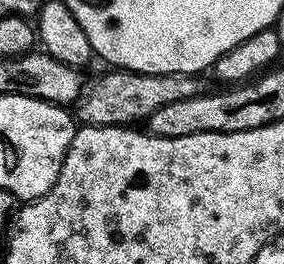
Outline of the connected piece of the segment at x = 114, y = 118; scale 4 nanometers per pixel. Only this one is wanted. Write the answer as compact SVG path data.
M111 69L108 70L108 75L105 76L99 83L95 83L86 88L82 92L81 98L78 100L77 108L79 107L79 115L77 111L77 119L82 126L85 127L130 127L132 125L139 125L146 121L150 115L153 113L157 113L157 109L163 108L164 105L173 105L173 101L185 101L186 98L189 97L197 97L198 95L204 94L205 87L203 87L203 83L198 74L193 75L139 75L136 71L124 71L122 69Z

